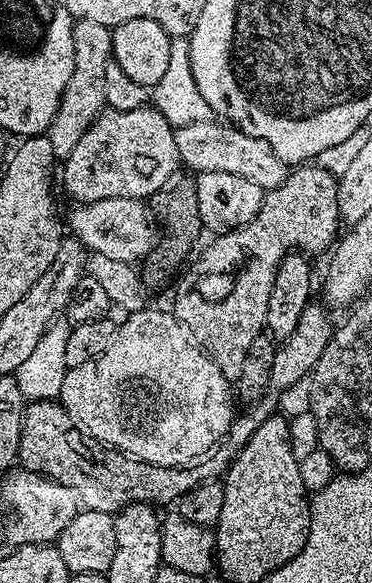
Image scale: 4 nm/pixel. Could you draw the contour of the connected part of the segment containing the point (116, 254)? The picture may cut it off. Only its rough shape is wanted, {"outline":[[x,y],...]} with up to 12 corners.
{"outline":[[148,202],[74,208],[68,230],[92,254],[136,264],[159,242]]}

